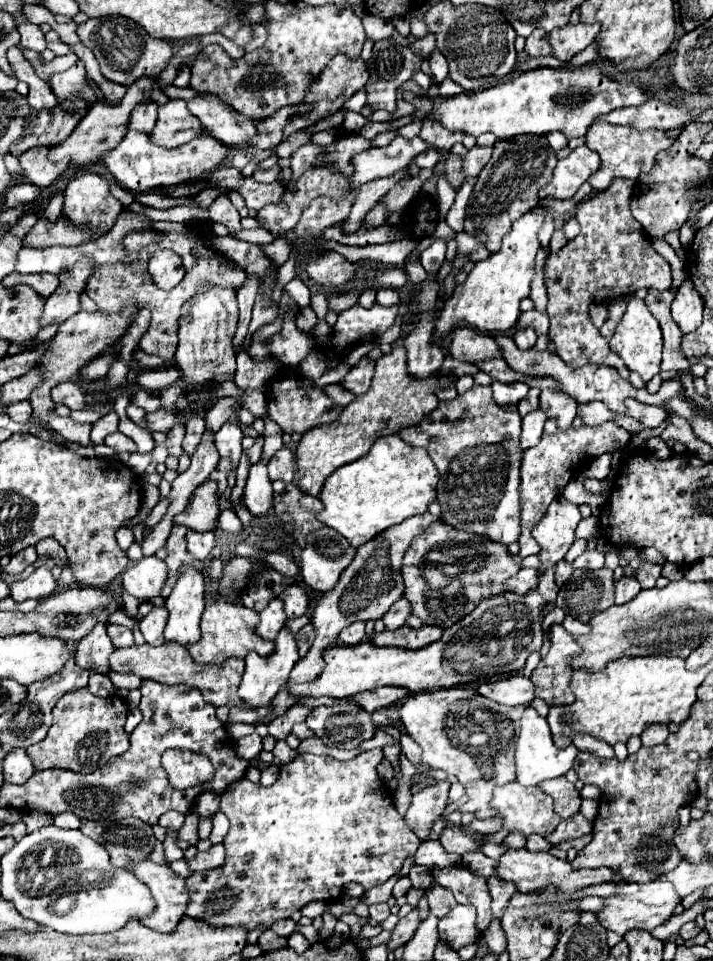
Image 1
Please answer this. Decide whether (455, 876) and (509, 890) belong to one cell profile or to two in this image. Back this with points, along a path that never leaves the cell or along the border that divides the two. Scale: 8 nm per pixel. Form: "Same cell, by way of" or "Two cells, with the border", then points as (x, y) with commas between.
Two cells, with the border (487, 879), (487, 886), (491, 895), (491, 910), (493, 913), (493, 918)

